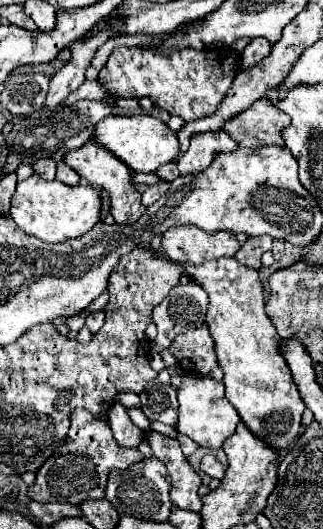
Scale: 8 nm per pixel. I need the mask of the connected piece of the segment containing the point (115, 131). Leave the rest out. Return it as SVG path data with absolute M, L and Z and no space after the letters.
M109 115L97 123L91 141L111 151L131 171L141 171L141 173L153 173L157 171L157 167L173 161L179 155L179 141L175 139L175 133L163 121L151 115L137 115L137 117Z

